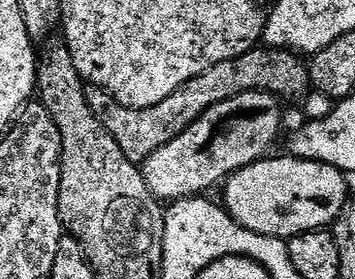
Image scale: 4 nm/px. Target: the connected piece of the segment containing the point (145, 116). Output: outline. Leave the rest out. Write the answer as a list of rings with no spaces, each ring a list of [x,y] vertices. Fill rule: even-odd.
[[[258,47],[235,59],[215,63],[215,67],[203,71],[203,75],[195,75],[195,79],[183,83],[179,91],[171,91],[171,95],[167,95],[163,103],[155,103],[155,107],[128,109],[107,91],[94,85],[89,85],[85,94],[87,107],[91,107],[95,119],[107,127],[111,139],[119,143],[119,151],[123,151],[127,159],[144,163],[151,155],[155,155],[155,151],[159,151],[159,147],[167,147],[175,135],[183,135],[183,131],[187,131],[187,127],[191,127],[191,123],[195,123],[203,111],[215,107],[215,103],[223,103],[244,93],[269,93],[272,97],[288,102],[310,92],[310,89],[309,66],[298,54],[289,49]]]

